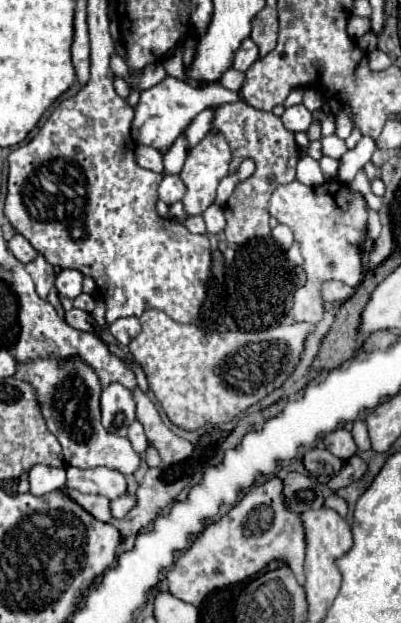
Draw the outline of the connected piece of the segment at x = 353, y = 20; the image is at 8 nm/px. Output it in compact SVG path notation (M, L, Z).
M351 16L349 24L347 24L347 32L351 38L359 38L363 36L367 30L371 30L371 22L369 18L359 18L359 16Z

